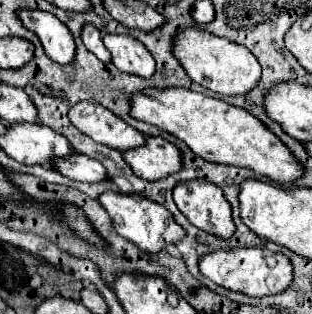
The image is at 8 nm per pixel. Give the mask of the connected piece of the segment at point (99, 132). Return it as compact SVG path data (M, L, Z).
M79 102L69 110L71 124L93 138L99 144L127 152L145 144L145 136L131 128L125 120L119 120L111 110L95 102Z

